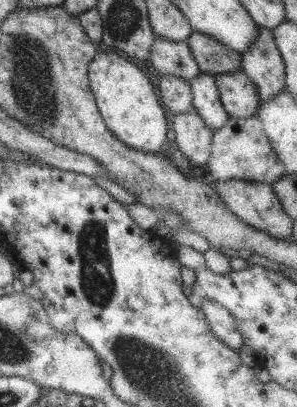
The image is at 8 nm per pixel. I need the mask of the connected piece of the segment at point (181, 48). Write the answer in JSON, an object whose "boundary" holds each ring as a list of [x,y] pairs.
{"boundary":[[[158,37],[153,44],[148,61],[161,77],[175,76],[191,81],[201,72],[187,42],[172,42]]]}

